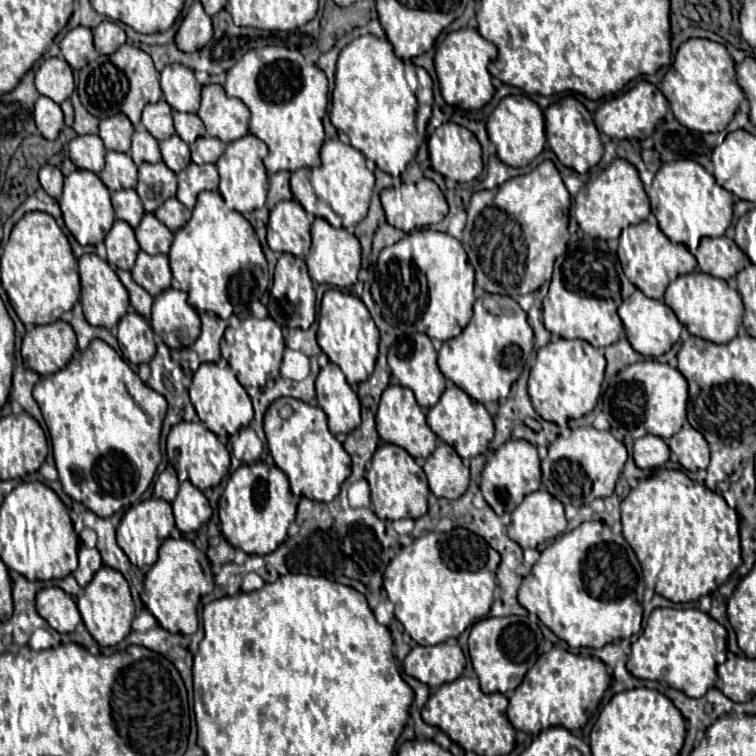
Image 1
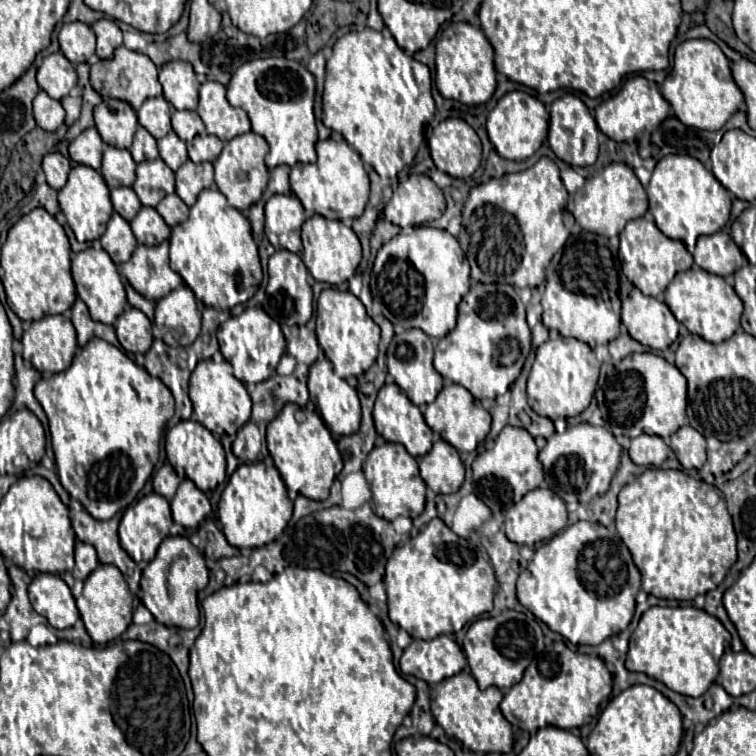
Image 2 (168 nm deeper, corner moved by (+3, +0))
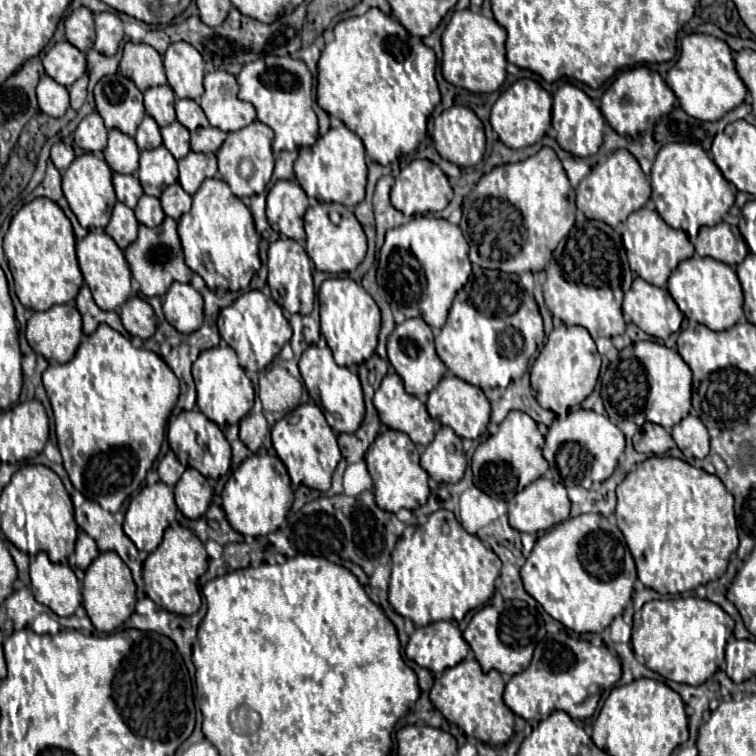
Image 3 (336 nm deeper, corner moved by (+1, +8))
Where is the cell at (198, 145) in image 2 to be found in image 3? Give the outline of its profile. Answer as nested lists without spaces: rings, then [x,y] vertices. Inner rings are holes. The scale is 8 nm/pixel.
[[[197,128],[191,132],[191,150],[193,152],[217,152],[225,140],[225,132],[219,128]]]

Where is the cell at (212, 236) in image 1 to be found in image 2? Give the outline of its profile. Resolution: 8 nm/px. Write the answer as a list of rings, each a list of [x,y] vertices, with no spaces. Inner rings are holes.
[[[207,188],[199,194],[197,202],[191,206],[189,218],[171,230],[169,244],[171,268],[205,306],[231,310],[237,304],[245,304],[263,280],[258,246],[251,236],[249,220],[229,206],[227,198],[217,188]]]

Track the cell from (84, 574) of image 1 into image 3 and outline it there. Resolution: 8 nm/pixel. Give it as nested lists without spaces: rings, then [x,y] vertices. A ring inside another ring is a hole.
[[[79,530],[77,544],[75,544],[75,560],[77,560],[77,568],[85,570],[97,556],[99,556],[99,550],[97,550],[97,546],[95,546],[95,540],[93,540],[91,536],[87,536],[83,530]]]

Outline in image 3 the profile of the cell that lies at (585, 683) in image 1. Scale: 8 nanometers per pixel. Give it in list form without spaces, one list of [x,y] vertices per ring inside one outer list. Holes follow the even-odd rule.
[[[559,632],[557,636],[545,638],[545,640],[541,640],[535,646],[535,654],[533,654],[533,660],[531,660],[529,668],[519,672],[519,674],[515,674],[515,676],[511,676],[511,680],[505,686],[503,700],[517,716],[525,718],[527,722],[545,720],[555,710],[563,710],[563,712],[567,712],[575,720],[585,720],[585,718],[593,716],[593,712],[595,712],[595,708],[599,704],[601,694],[605,690],[611,690],[613,684],[619,678],[621,678],[621,660],[607,646],[595,646],[589,641],[578,637],[571,637],[567,632]]]

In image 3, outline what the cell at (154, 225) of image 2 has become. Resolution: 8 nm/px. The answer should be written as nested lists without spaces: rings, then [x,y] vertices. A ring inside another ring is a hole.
[[[143,194],[135,206],[135,216],[141,224],[149,226],[149,228],[157,228],[163,220],[165,220],[165,212],[159,204],[159,198],[155,196],[147,196]]]

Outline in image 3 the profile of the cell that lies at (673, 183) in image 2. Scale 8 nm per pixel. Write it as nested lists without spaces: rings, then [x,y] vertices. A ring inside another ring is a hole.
[[[665,144],[651,170],[651,200],[659,216],[671,226],[687,232],[694,242],[701,226],[715,226],[735,202],[735,188],[723,178],[717,164],[697,144]]]

